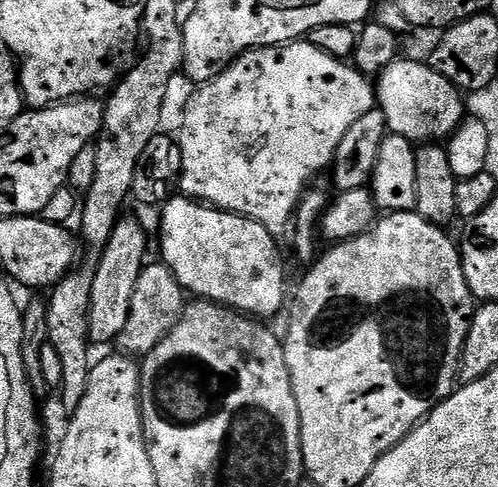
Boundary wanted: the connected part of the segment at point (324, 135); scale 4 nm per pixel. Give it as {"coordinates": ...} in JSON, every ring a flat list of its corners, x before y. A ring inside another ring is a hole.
{"coordinates":[[306,39,281,44,278,48,257,48,254,52,246,52,245,55,230,64,216,80,196,87,194,91,191,101,187,104,187,109,183,112,183,129,177,133,183,159,183,174,179,177,179,188,182,195,206,202,212,208,230,210,237,213,238,216,246,216,248,220,261,222,261,226,265,226,270,232,276,234,282,234,286,228,288,231,292,227,295,209,298,208,305,189,318,177,315,175,323,167,324,171,334,161,337,146,341,146,341,138,345,138,345,134,349,134,349,126,353,126,353,122,357,122,357,118,365,118,365,114,376,111,377,108,377,88,368,77,360,74,350,63,325,54,325,50,317,50,317,46,313,46]]}

